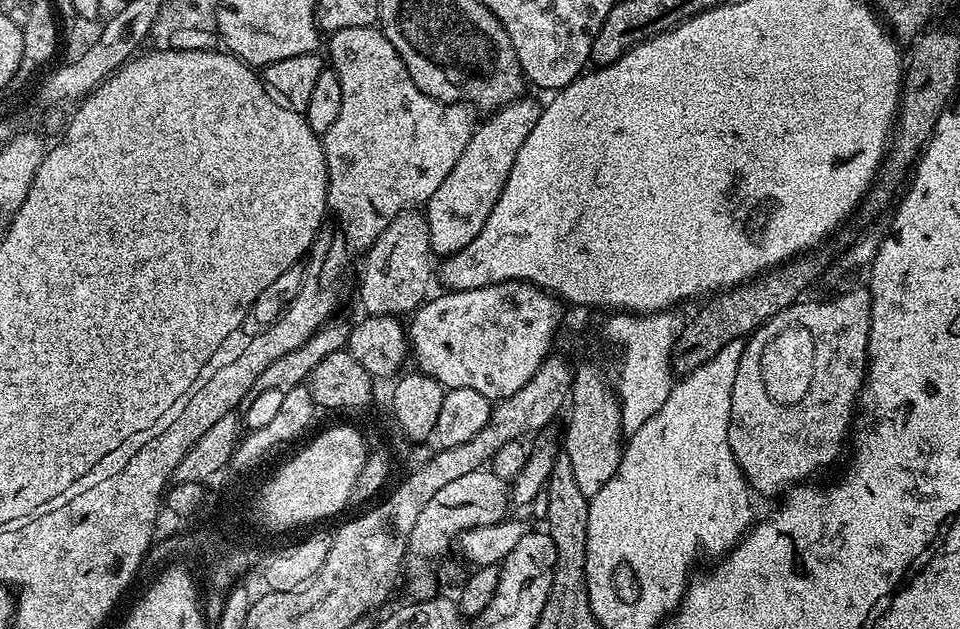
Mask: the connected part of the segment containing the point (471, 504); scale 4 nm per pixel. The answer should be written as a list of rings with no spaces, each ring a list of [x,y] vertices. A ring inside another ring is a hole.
[[[475,471],[451,481],[449,485],[442,486],[441,490],[422,506],[418,514],[418,522],[414,522],[414,530],[410,530],[408,539],[408,550],[406,556],[406,576],[408,572],[408,592],[413,601],[430,600],[437,593],[437,575],[427,568],[426,565],[432,559],[442,555],[450,546],[459,539],[461,533],[478,526],[486,526],[498,523],[505,519],[508,512],[502,507],[506,500],[502,482],[496,477],[489,477],[488,480],[480,480],[481,471]]]

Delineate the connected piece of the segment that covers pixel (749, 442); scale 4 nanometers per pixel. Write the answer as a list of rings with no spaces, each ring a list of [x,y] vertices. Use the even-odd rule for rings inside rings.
[[[867,287],[852,288],[849,292],[834,297],[833,300],[820,300],[817,304],[804,303],[791,304],[786,310],[774,314],[774,318],[767,320],[761,328],[756,329],[751,336],[747,337],[746,350],[738,362],[738,374],[734,374],[734,390],[730,402],[730,426],[728,427],[730,450],[734,450],[734,458],[744,469],[744,477],[747,478],[751,491],[753,493],[761,492],[764,496],[772,496],[775,492],[787,493],[793,486],[815,477],[812,475],[819,468],[828,468],[839,458],[840,451],[844,448],[844,440],[846,444],[849,439],[850,429],[854,424],[854,413],[857,411],[858,401],[864,391],[864,378],[868,374],[868,339],[870,338],[870,322],[872,321],[872,294]],[[751,380],[753,386],[764,395],[764,400],[748,400],[748,383]]]

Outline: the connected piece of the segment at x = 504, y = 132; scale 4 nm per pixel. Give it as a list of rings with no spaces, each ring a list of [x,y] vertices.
[[[528,99],[512,100],[495,109],[489,115],[492,117],[473,131],[466,150],[462,150],[462,158],[454,162],[454,170],[446,174],[442,186],[438,186],[426,201],[430,242],[437,257],[451,256],[453,252],[462,250],[462,246],[474,242],[482,226],[486,226],[486,218],[490,218],[490,210],[494,210],[494,202],[498,202],[506,186],[514,158],[518,150],[522,150],[522,142],[526,142],[530,130],[534,130],[534,122],[538,122],[542,111],[541,101]]]

